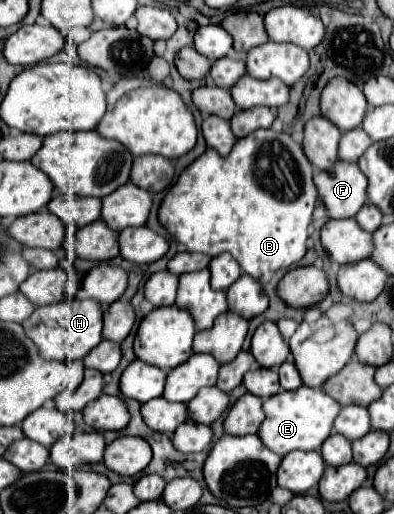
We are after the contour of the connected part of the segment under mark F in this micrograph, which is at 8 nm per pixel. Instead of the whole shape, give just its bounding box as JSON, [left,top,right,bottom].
[314,160,368,218]

